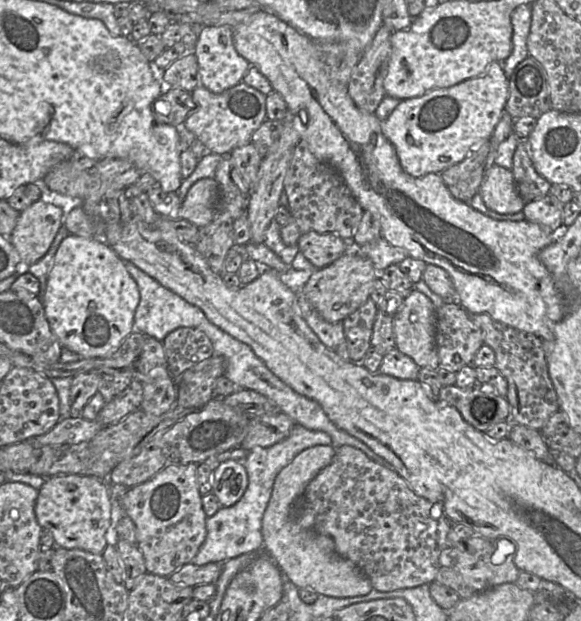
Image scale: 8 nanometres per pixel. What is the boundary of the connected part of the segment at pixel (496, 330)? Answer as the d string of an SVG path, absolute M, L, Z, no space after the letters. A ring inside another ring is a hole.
M469 313L469 317L481 329L484 344L494 350L494 367L507 381L506 400L510 405L511 423L541 430L549 417L560 409L548 371L546 342L532 333L497 322L487 314Z

